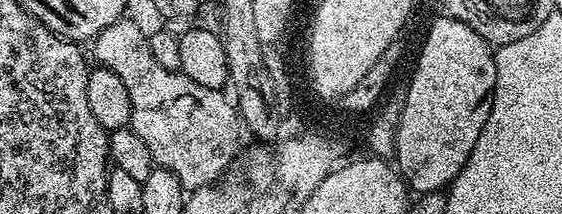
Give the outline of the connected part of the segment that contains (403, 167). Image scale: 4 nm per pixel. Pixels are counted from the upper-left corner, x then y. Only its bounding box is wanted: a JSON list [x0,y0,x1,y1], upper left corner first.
[395,16,496,196]

